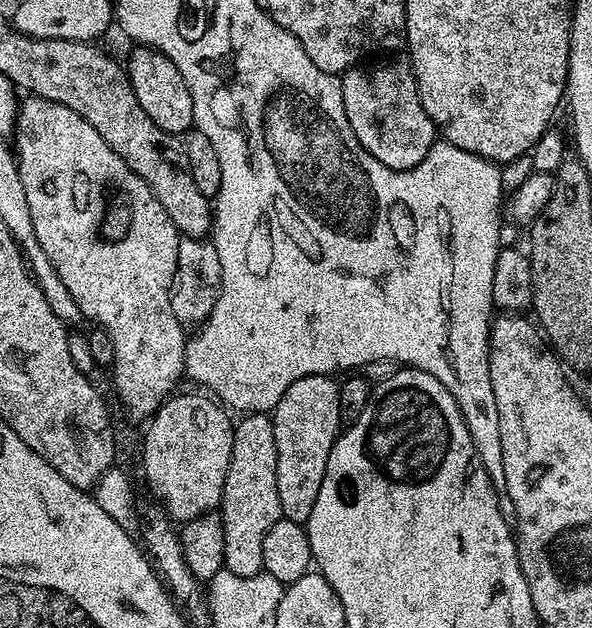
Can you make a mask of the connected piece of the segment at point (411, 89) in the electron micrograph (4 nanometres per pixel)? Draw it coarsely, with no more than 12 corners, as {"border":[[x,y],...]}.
{"border":[[357,64],[339,79],[358,144],[419,167],[438,131],[416,75]]}

